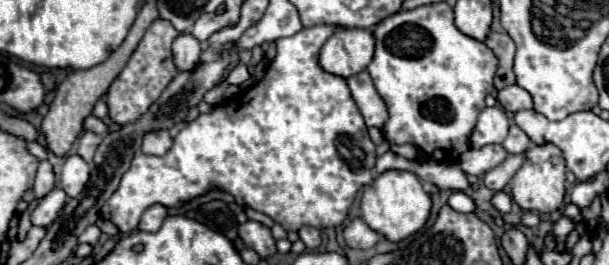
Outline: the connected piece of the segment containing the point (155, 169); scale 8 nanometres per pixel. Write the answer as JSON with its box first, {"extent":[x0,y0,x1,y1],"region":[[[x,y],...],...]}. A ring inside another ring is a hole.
{"extent":[100,25,376,233],"region":[[[318,25],[318,27],[310,27],[310,29],[300,29],[296,35],[292,37],[284,37],[284,39],[278,39],[276,41],[276,57],[274,61],[268,65],[268,71],[266,71],[266,77],[260,79],[256,85],[252,85],[248,91],[246,91],[246,103],[238,103],[234,105],[232,101],[224,101],[220,105],[216,105],[210,113],[206,115],[198,115],[198,119],[194,119],[192,123],[188,123],[174,139],[174,145],[172,149],[164,155],[164,157],[154,157],[154,155],[144,155],[144,153],[138,153],[130,165],[130,169],[124,173],[122,181],[120,181],[120,187],[118,191],[106,201],[106,205],[102,207],[100,211],[100,217],[112,221],[122,233],[130,233],[138,227],[138,221],[142,217],[142,213],[152,207],[152,205],[166,205],[166,207],[182,207],[184,203],[200,197],[200,195],[206,195],[210,193],[212,189],[220,189],[220,191],[226,191],[230,193],[234,199],[238,199],[238,205],[240,207],[250,207],[254,211],[260,211],[260,213],[266,213],[268,217],[274,219],[274,223],[280,223],[286,231],[298,231],[302,229],[304,225],[310,225],[310,227],[316,227],[316,229],[326,229],[326,227],[340,227],[346,217],[348,217],[348,211],[356,199],[356,193],[358,189],[362,189],[364,185],[368,185],[372,181],[372,167],[376,163],[376,145],[370,141],[368,137],[368,131],[366,131],[366,125],[364,125],[364,119],[358,111],[358,107],[354,105],[354,99],[350,97],[350,89],[346,85],[346,79],[342,77],[336,77],[336,75],[330,75],[326,71],[320,69],[318,65],[318,53],[320,53],[320,47],[324,45],[324,41],[336,31],[334,25]]]}

